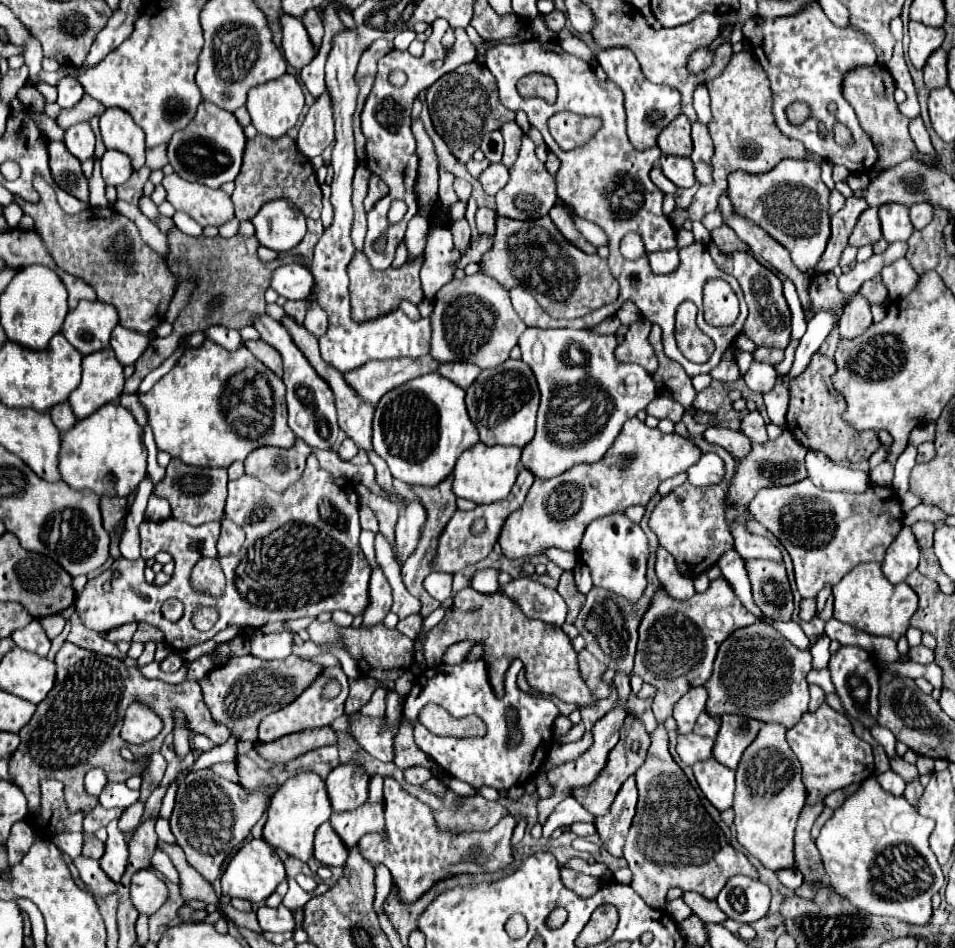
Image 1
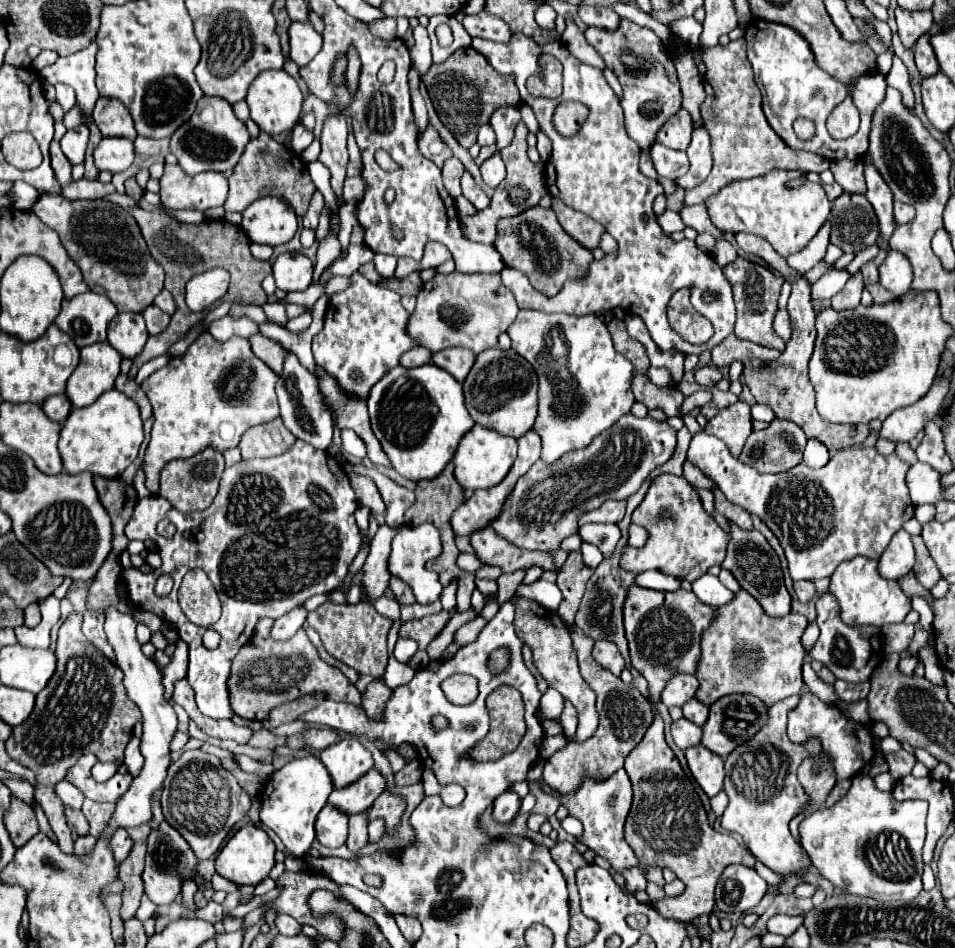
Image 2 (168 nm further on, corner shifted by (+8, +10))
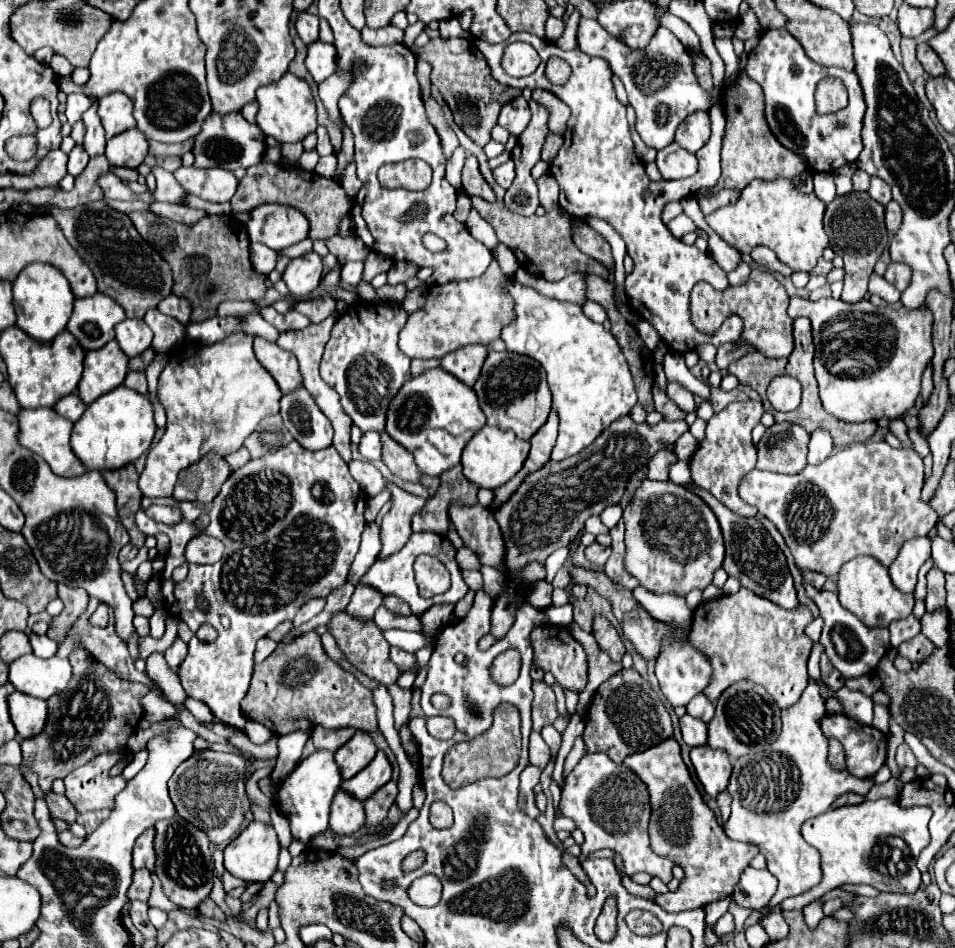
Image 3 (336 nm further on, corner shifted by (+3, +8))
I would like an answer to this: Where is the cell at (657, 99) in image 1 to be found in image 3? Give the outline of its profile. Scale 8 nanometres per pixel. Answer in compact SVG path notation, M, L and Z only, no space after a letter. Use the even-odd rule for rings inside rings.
M582 19L578 27L578 47L592 57L608 61L610 69L620 77L626 87L628 101L636 111L636 133L654 149L662 149L674 141L676 127L694 111L708 111L712 97L700 89L694 73L692 59L686 47L664 27L660 27L644 49L628 49L622 41L608 35L596 19Z

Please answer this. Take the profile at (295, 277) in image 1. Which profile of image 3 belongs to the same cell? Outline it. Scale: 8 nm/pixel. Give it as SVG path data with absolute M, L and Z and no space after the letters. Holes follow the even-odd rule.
M314 251L306 253L304 257L290 259L282 275L292 295L308 295L312 289L318 287L320 277L322 277L322 259Z

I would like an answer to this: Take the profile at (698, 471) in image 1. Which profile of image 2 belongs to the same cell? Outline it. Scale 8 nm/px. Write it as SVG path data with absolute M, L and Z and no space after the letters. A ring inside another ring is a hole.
M701 429L699 433L693 435L687 457L719 485L719 489L725 493L725 497L731 503L747 509L749 513L757 515L763 523L767 523L767 527L775 533L775 537L779 539L787 555L789 573L795 581L829 577L841 561L853 559L855 555L879 559L881 553L887 549L891 537L903 527L905 521L915 517L915 505L909 497L909 489L905 481L905 475L911 465L901 461L895 453L883 457L877 453L875 447L837 451L829 459L829 463L821 469L811 469L805 463L799 463L797 467L785 473L761 475L757 469L735 459L721 439Z

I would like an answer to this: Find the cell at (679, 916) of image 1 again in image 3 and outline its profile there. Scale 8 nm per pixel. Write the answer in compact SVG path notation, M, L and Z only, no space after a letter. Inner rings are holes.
M592 753L584 755L574 771L566 777L560 811L564 817L570 817L584 833L582 855L588 857L594 851L608 847L622 857L624 873L628 877L644 871L652 877L660 877L664 883L670 883L674 863L668 861L668 857L656 855L648 845L648 799L646 785L632 769L626 765L616 765L604 753Z

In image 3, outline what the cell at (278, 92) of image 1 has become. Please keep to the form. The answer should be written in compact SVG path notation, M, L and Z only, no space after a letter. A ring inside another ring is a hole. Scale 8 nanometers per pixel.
M286 73L280 81L260 87L256 91L256 101L260 105L256 115L256 125L272 135L280 143L296 143L302 141L308 133L316 131L316 105L312 99L312 91L304 79L298 79L292 73Z

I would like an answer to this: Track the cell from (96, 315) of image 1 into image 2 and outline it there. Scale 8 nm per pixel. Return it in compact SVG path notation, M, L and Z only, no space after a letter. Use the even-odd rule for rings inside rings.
M87 291L63 301L63 309L55 319L55 325L65 331L77 347L85 347L107 339L105 331L115 315L117 309L105 295Z

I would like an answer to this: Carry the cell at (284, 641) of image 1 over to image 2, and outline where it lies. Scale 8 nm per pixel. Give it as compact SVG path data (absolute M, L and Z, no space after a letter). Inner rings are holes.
M301 605L301 607L295 607L291 609L289 613L285 613L283 617L279 617L271 629L271 637L273 639L291 639L291 635L295 635L303 623L307 619L307 609Z

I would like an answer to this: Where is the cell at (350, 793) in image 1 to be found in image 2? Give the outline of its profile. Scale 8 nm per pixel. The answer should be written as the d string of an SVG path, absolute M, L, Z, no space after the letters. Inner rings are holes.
M347 735L339 743L333 743L325 751L321 751L319 759L333 777L335 789L355 783L355 779L359 779L367 773L367 769L373 767L371 753L353 735Z

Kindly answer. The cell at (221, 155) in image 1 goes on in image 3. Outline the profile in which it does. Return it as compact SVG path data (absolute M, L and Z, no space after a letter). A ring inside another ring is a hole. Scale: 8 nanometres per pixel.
M238 111L236 113L214 113L206 117L200 133L194 137L194 167L196 169L210 169L210 167L220 167L228 171L236 171L238 167L252 167L264 157L264 133L258 129L258 125L248 123Z

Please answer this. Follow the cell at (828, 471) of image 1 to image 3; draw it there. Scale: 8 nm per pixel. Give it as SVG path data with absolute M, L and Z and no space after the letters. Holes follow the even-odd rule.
M816 431L810 435L808 449L808 463L818 465L832 453L832 437L826 431Z

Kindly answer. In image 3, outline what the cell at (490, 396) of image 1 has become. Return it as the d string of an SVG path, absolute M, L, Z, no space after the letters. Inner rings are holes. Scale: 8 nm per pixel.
M490 349L484 369L472 389L486 415L486 423L504 431L514 431L520 439L530 439L548 419L552 395L546 385L546 373L538 361L526 355L512 351L496 353Z

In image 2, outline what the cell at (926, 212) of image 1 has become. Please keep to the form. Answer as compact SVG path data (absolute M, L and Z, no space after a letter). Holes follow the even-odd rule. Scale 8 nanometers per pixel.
M895 203L893 205L893 217L895 217L897 225L903 225L915 217L915 211L911 211L911 207L907 207L905 203Z

